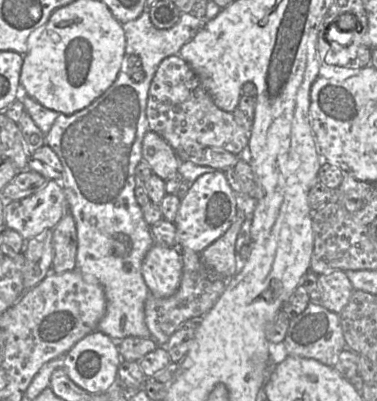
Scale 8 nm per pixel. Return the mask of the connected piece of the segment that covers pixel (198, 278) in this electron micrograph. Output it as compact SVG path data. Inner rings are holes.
M180 248L180 252L183 262L182 278L176 293L167 298L159 298L149 292L145 301L146 324L158 346L165 346L172 334L186 321L206 315L226 287L227 281L203 264L200 253L188 248Z

